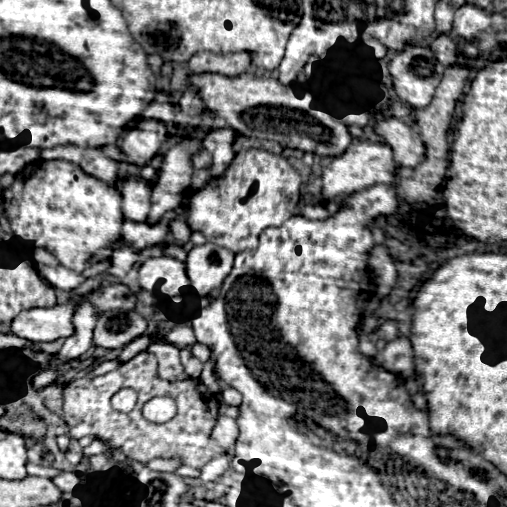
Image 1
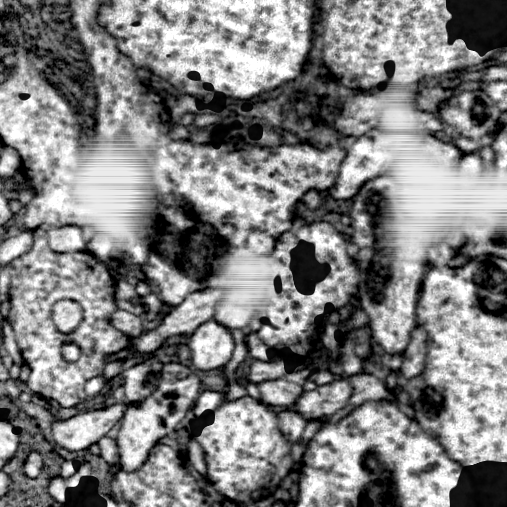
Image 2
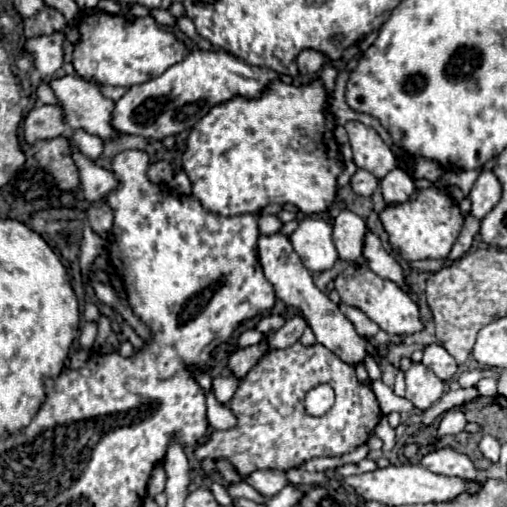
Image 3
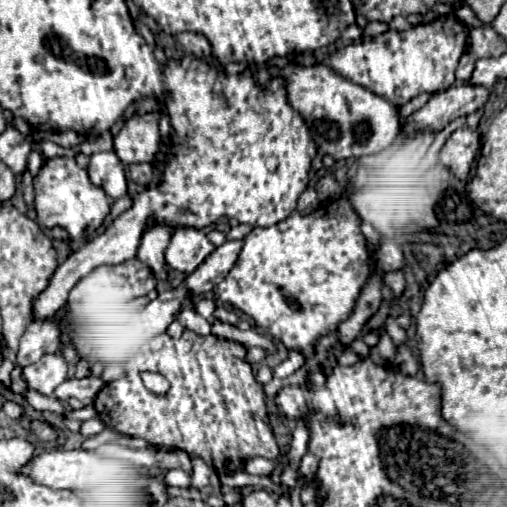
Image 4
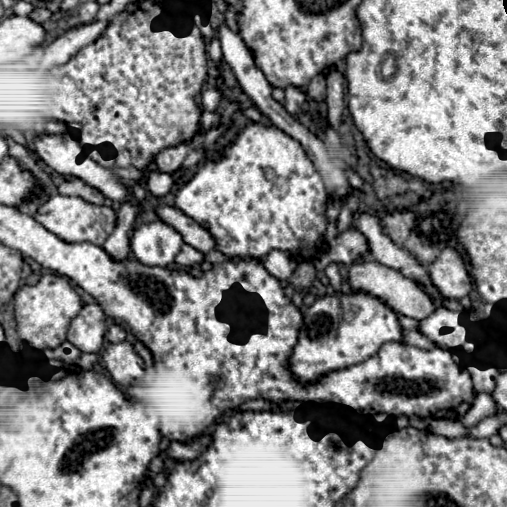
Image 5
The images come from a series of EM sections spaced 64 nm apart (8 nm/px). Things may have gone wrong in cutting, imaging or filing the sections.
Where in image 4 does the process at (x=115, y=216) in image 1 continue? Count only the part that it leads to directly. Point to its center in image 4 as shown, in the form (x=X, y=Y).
(x=63, y=195)

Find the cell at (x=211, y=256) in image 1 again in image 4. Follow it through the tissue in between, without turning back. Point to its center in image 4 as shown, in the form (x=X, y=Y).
(x=240, y=231)

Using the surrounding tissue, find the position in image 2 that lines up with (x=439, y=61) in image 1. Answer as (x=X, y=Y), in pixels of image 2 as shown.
(x=495, y=98)

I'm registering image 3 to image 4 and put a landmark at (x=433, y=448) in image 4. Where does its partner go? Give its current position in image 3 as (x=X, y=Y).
(x=40, y=453)

